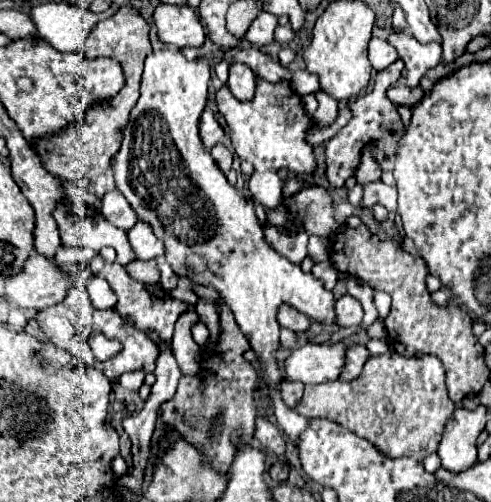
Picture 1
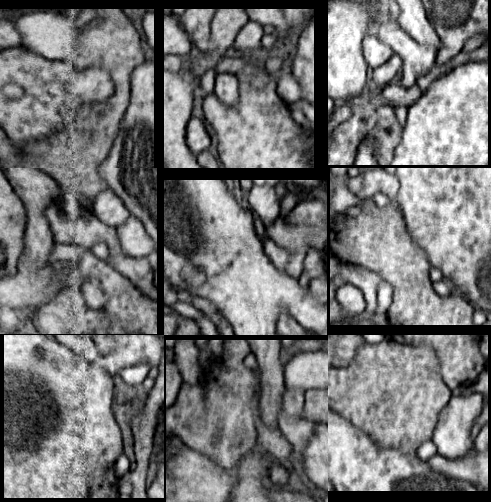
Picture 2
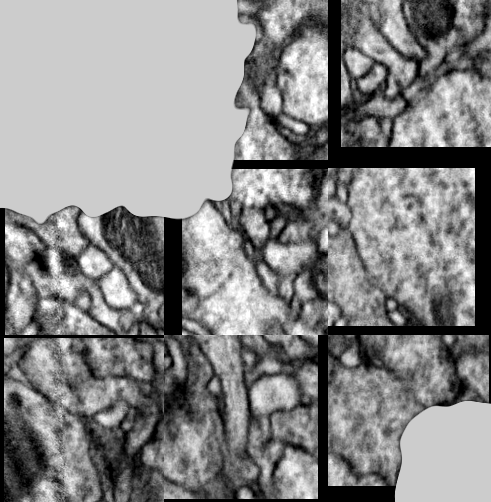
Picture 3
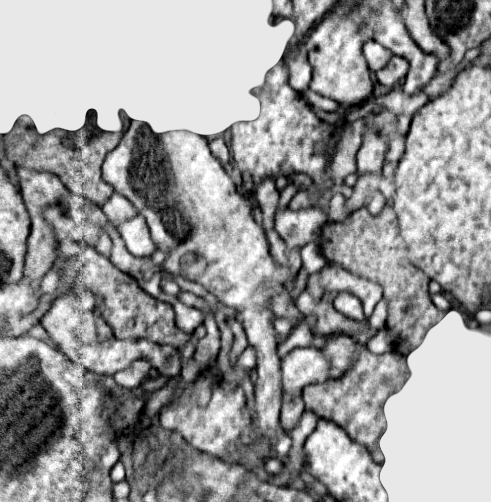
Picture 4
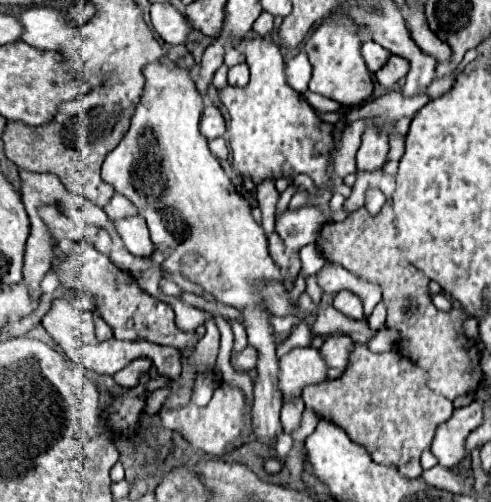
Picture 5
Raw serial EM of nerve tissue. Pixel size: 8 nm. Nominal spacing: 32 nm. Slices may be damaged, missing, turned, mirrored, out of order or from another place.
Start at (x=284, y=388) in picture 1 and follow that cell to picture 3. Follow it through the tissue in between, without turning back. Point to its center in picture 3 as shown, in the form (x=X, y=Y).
(x=260, y=431)

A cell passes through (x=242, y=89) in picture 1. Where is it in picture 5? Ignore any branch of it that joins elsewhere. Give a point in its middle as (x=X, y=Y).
(x=239, y=75)

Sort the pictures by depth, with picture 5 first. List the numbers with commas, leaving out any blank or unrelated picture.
5, 4, 3, 2, 1

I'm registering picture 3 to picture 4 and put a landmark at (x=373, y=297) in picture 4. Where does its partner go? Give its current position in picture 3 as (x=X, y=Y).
(x=331, y=317)

